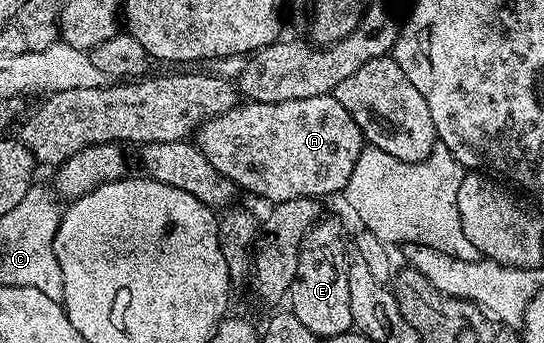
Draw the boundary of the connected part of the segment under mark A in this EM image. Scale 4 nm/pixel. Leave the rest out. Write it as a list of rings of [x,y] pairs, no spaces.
[[[334,94],[309,97],[305,100],[281,101],[279,104],[240,102],[238,107],[229,109],[229,113],[221,113],[217,117],[203,122],[193,136],[193,142],[201,153],[205,153],[205,161],[209,161],[209,165],[213,165],[213,169],[217,169],[217,173],[221,173],[229,182],[234,183],[236,188],[243,190],[244,187],[245,190],[252,191],[253,194],[260,195],[263,199],[268,199],[268,204],[271,205],[284,203],[290,199],[318,200],[319,195],[337,194],[338,196],[349,181],[350,174],[353,173],[353,167],[365,146],[365,140],[357,121],[353,121],[353,117],[349,117],[349,109],[345,109],[345,105],[341,105],[341,101],[337,101]]]

